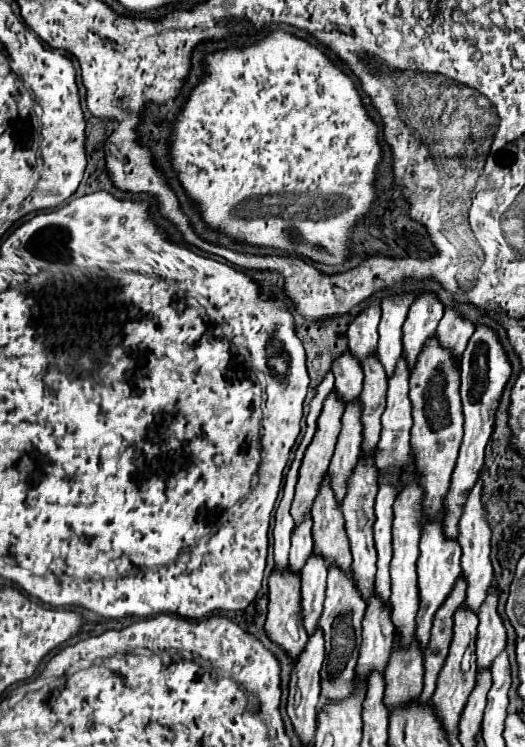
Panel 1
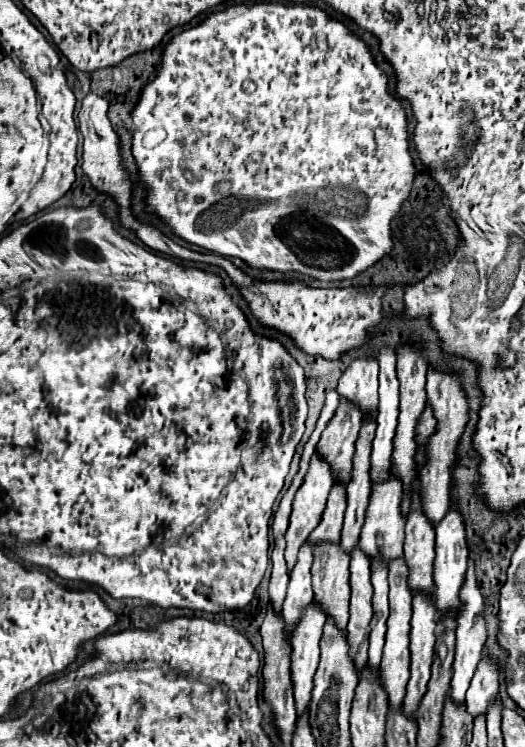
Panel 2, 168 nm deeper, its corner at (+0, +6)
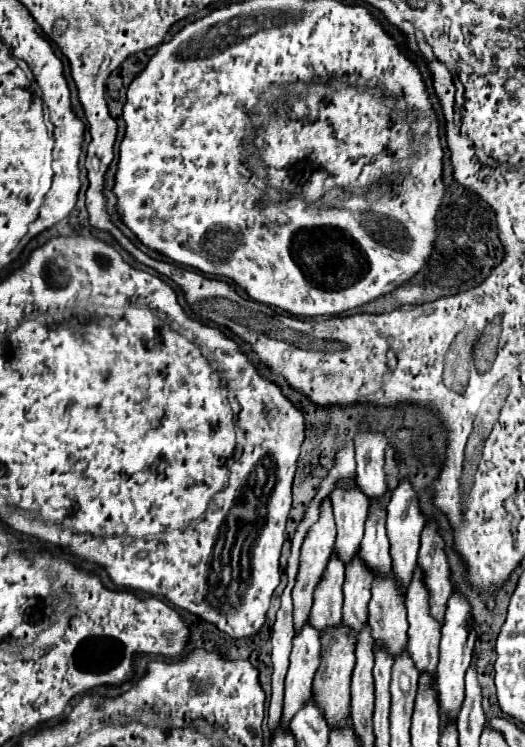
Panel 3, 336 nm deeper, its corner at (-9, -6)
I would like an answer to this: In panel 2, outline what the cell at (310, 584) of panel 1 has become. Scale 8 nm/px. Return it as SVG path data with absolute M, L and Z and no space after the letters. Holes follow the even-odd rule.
M312 602L310 608L306 608L306 612L304 612L302 622L294 630L290 674L292 674L298 718L308 710L310 700L312 700L314 672L318 668L318 658L320 658L318 642L322 636L324 622L326 622L326 616L322 616L322 612L316 612L314 602Z

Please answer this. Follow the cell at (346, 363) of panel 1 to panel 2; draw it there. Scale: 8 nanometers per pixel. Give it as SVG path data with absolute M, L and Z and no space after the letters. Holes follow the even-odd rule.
M340 400L338 412L330 420L328 428L322 432L322 438L316 446L320 460L330 466L332 478L336 484L346 486L352 480L352 456L354 456L354 442L360 432L360 416Z

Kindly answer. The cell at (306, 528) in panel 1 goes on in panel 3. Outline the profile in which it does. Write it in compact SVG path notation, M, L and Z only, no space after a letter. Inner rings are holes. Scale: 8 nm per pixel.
M309 620L293 638L291 666L285 678L285 704L283 704L283 726L287 728L295 712L311 698L313 674L319 666L319 632L311 628Z

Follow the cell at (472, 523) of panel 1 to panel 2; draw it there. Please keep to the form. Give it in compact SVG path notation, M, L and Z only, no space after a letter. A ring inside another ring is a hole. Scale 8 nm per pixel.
M470 556L470 568L466 572L466 612L462 612L462 620L458 620L458 628L456 628L456 658L454 658L454 676L452 676L452 690L450 690L450 698L458 706L464 704L466 690L482 658L482 650L486 642L486 622L482 618L482 610L484 610L484 598L478 590L476 576L474 576L474 558Z

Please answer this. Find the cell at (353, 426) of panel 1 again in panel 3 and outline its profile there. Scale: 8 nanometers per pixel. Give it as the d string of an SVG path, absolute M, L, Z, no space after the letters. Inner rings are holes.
M333 552L331 560L327 562L327 572L323 572L319 588L315 588L315 600L311 608L311 624L319 632L323 632L329 626L337 626L341 622L343 576L345 576L345 564Z

